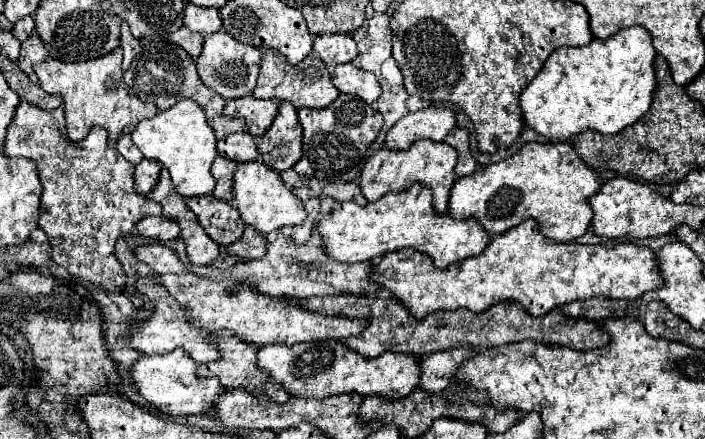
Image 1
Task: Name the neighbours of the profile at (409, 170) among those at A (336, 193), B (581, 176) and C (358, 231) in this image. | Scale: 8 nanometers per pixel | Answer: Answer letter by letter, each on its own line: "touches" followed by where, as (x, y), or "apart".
A: touches (362, 193)
B: touches (449, 194)
C: touches (411, 187)

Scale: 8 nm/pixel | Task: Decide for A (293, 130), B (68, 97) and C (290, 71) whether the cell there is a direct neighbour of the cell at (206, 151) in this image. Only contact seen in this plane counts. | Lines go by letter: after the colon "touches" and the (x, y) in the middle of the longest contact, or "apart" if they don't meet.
A: apart
B: touches (143, 119)
C: apart

